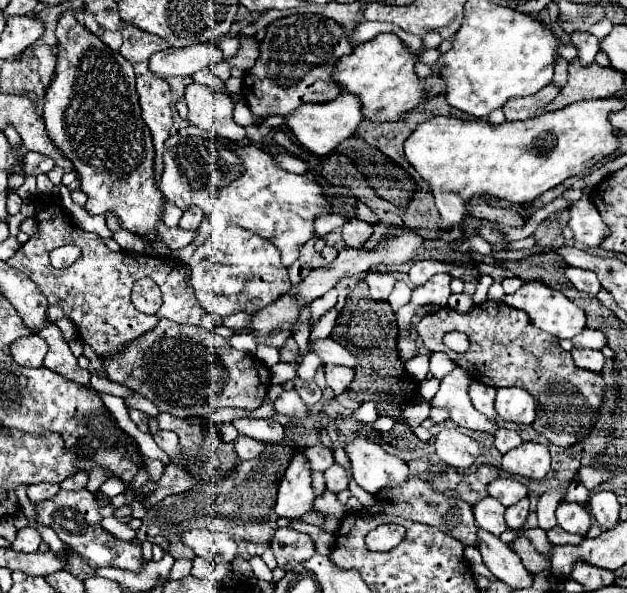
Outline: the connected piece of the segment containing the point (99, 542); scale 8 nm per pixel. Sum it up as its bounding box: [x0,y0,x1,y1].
[35,491,145,571]

